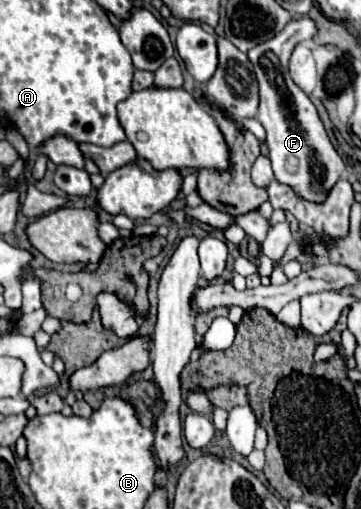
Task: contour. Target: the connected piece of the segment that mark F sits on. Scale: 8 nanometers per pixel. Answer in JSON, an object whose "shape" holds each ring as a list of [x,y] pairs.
{"shape":[[[303,16],[289,22],[271,40],[257,44],[247,52],[259,82],[261,104],[257,120],[267,130],[269,160],[273,166],[275,180],[279,184],[291,186],[291,190],[295,190],[295,194],[299,194],[299,198],[307,202],[323,202],[331,186],[335,186],[335,182],[339,180],[345,166],[329,140],[313,102],[303,90],[299,90],[299,86],[295,86],[289,74],[289,56],[293,48],[303,40],[311,40],[315,34],[317,24],[311,18]]]}

